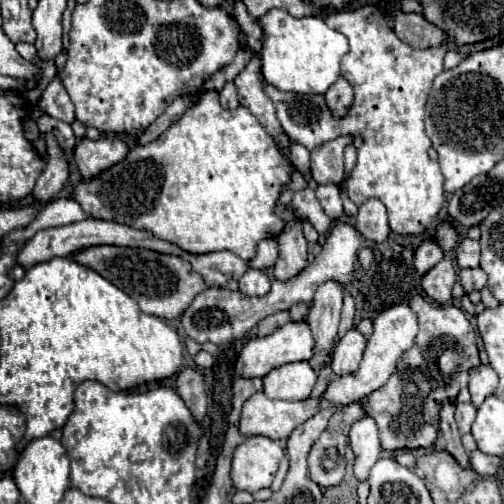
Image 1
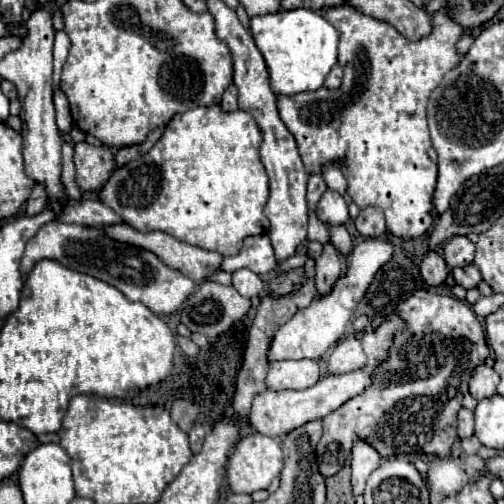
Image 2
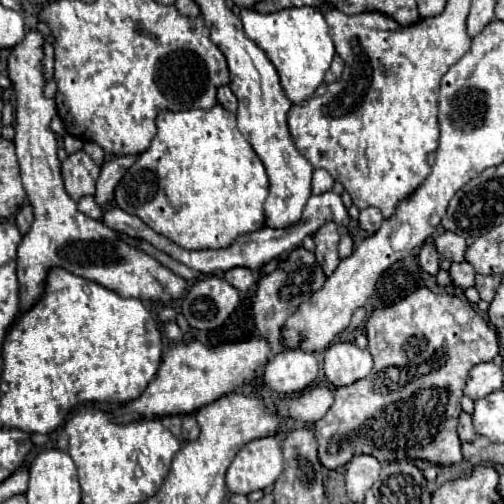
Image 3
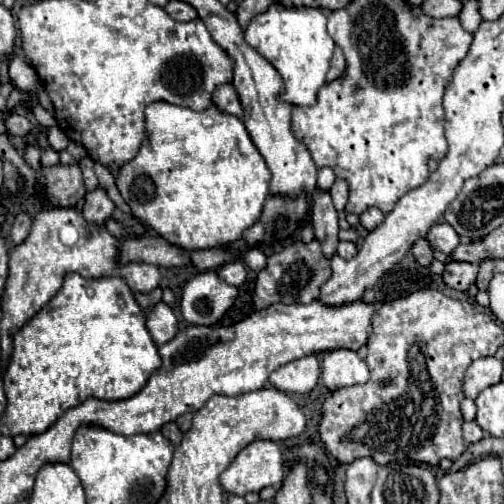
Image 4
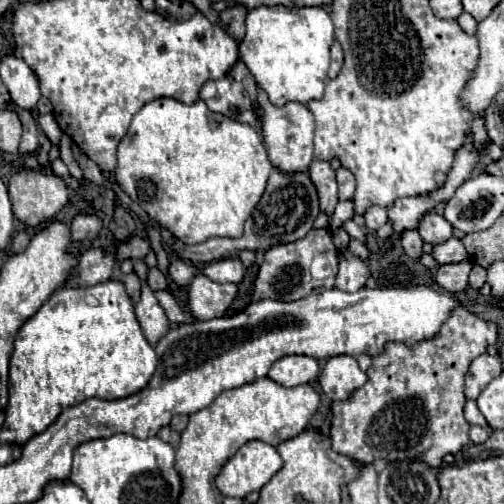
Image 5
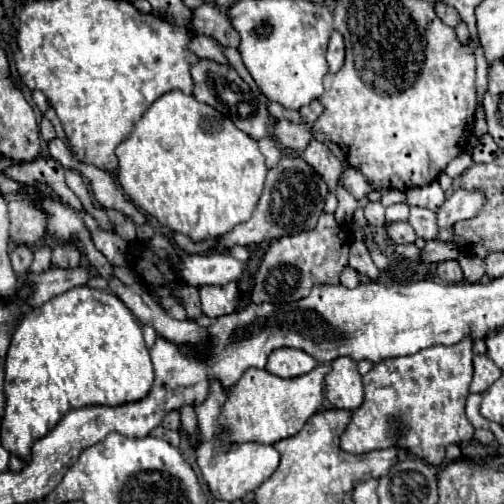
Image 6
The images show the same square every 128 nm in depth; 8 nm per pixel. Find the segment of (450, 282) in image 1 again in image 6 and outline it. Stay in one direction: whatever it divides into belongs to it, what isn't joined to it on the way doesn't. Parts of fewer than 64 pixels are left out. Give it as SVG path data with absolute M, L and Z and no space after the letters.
M398 222L392 226L386 226L386 232L396 244L414 244L414 240L416 240L416 232L408 222Z

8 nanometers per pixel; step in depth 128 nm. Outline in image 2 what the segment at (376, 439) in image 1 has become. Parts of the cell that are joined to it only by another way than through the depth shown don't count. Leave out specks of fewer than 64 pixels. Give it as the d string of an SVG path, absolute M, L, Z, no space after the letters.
M356 440L356 444L352 446L352 488L354 488L354 496L364 492L366 480L370 476L372 470L378 468L382 456L376 452L376 448L372 448L372 444L368 444L366 440Z

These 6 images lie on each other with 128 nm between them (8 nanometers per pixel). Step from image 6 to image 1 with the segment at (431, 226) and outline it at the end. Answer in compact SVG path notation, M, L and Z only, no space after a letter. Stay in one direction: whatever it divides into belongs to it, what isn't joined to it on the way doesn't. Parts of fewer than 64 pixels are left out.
M464 238L456 248L456 262L460 268L478 268L480 266L480 244L476 240Z

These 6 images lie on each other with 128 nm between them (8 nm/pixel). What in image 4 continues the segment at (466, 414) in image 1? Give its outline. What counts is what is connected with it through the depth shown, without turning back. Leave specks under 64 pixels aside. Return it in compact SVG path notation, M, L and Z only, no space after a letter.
M464 422L462 424L462 434L464 434L466 444L472 444L472 442L478 442L478 440L484 438L484 432L476 422Z

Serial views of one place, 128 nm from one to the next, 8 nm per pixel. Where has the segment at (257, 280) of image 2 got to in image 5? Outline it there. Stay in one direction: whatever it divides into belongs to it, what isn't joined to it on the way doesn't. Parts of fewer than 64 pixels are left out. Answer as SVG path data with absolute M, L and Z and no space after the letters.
M230 258L230 260L216 260L216 262L210 262L202 268L202 274L206 274L210 280L214 282L232 282L232 284L238 284L244 276L244 266L238 258Z

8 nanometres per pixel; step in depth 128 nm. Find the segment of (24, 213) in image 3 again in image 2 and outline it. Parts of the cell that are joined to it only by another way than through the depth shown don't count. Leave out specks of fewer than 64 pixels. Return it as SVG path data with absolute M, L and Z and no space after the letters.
M36 184L34 186L34 190L32 190L32 194L30 194L30 198L28 198L28 206L26 206L26 214L38 214L38 212L42 212L44 208L46 208L46 200L48 200L48 194L46 194L46 188L44 188L44 184Z

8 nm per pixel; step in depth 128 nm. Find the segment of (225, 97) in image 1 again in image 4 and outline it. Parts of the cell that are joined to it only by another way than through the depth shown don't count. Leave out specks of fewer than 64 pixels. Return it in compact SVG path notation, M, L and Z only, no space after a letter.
M222 84L220 88L214 90L212 94L212 102L218 106L220 112L224 114L234 114L234 116L242 116L242 106L238 100L238 94L234 90L232 84Z

